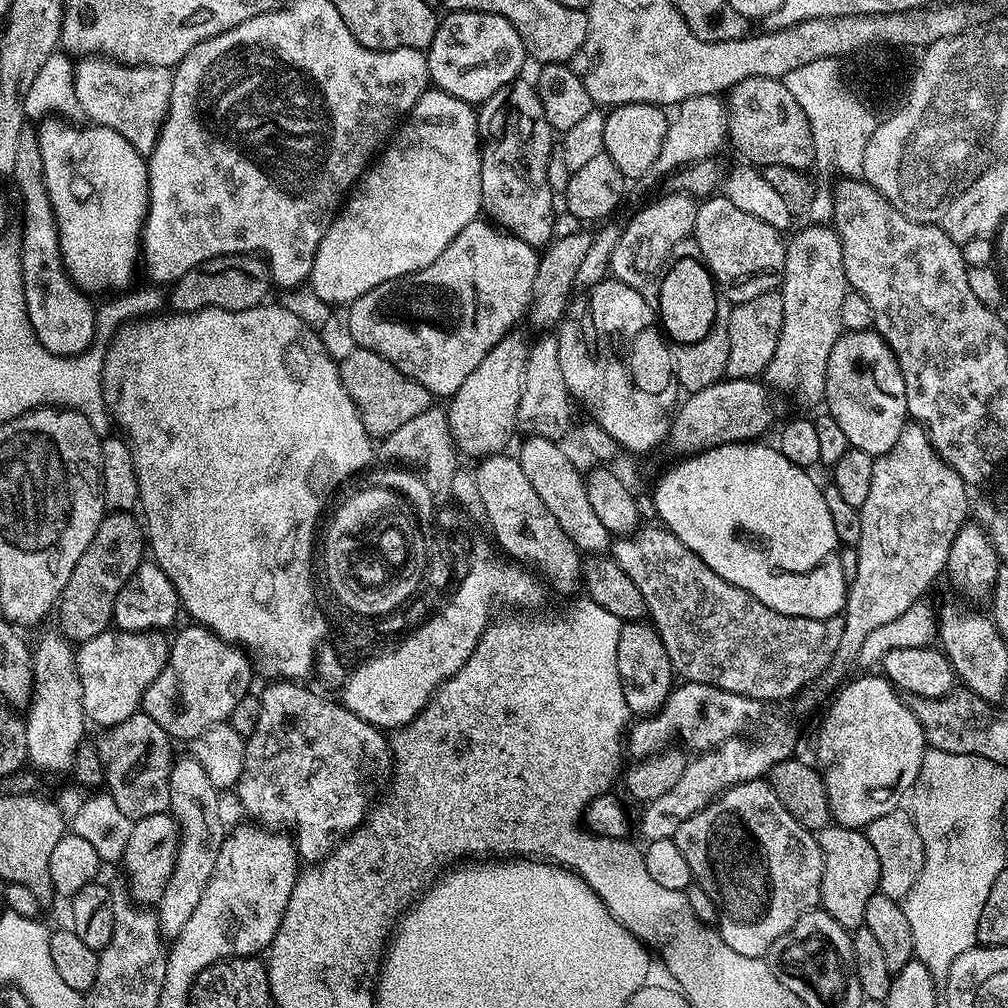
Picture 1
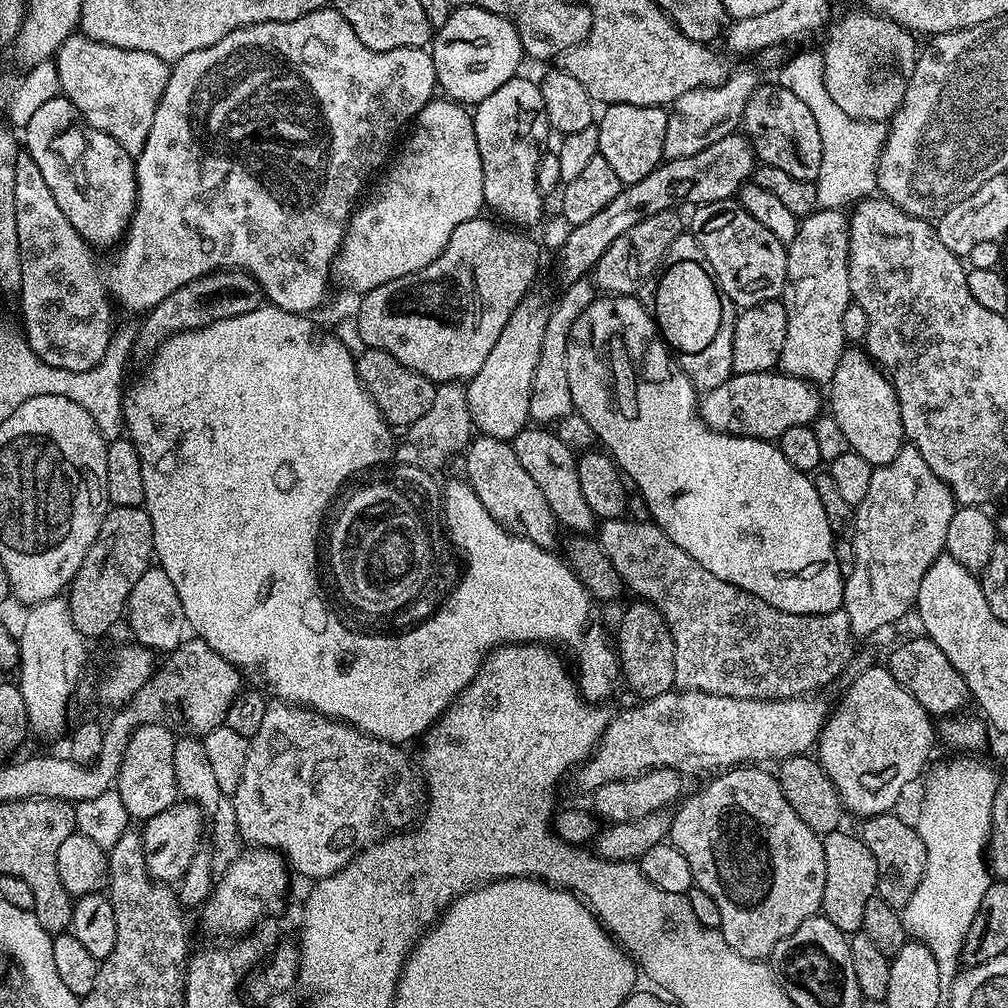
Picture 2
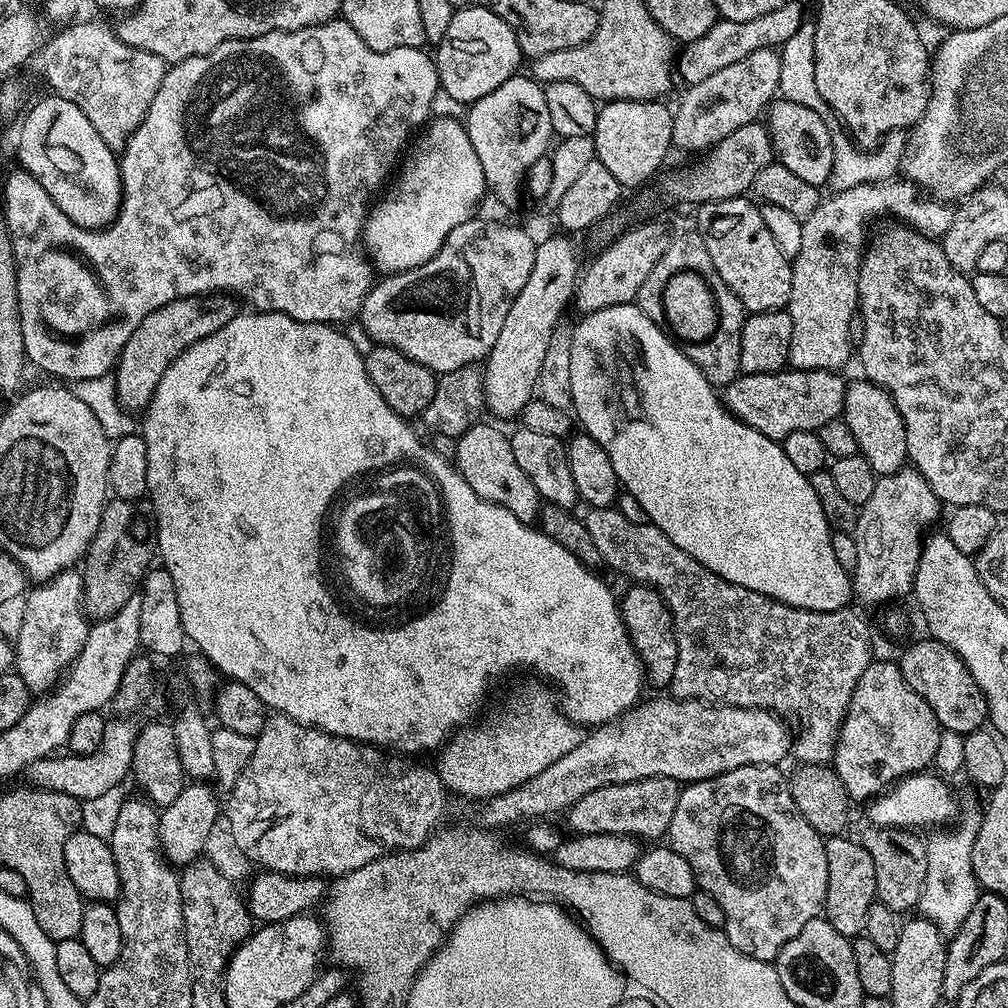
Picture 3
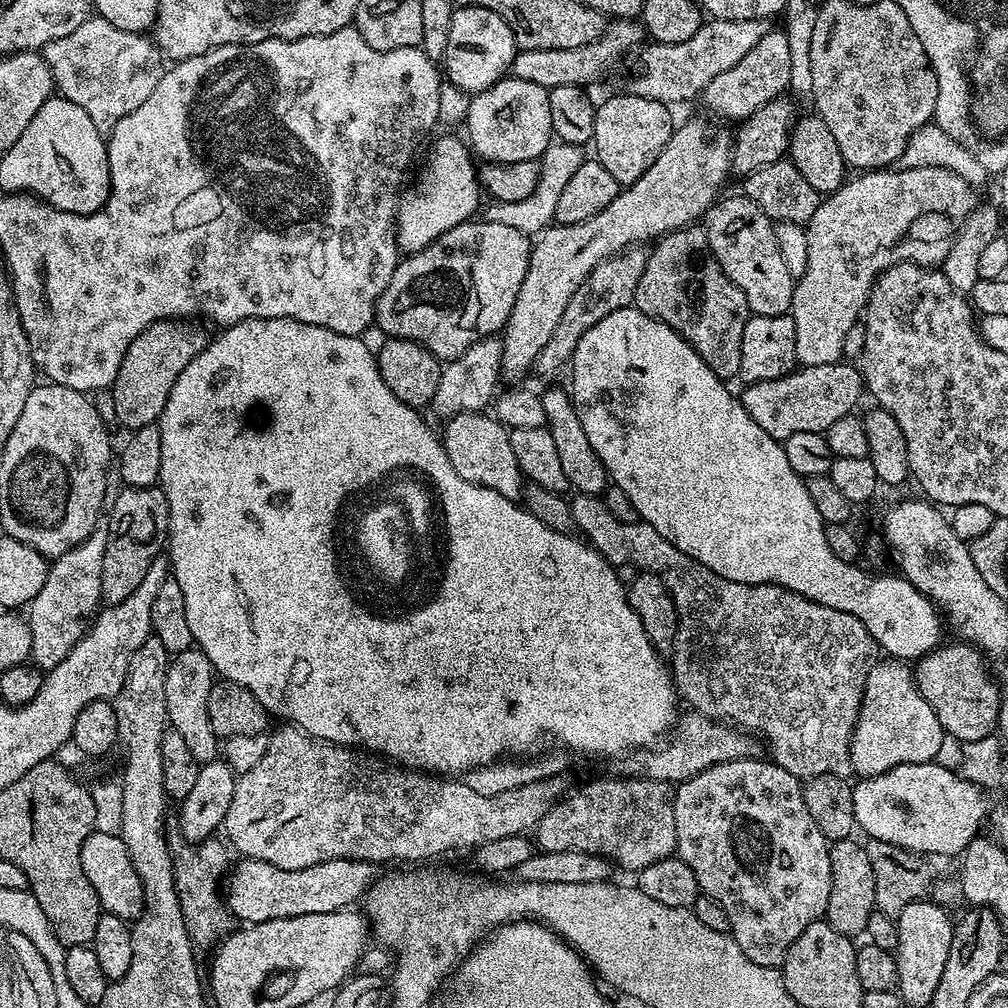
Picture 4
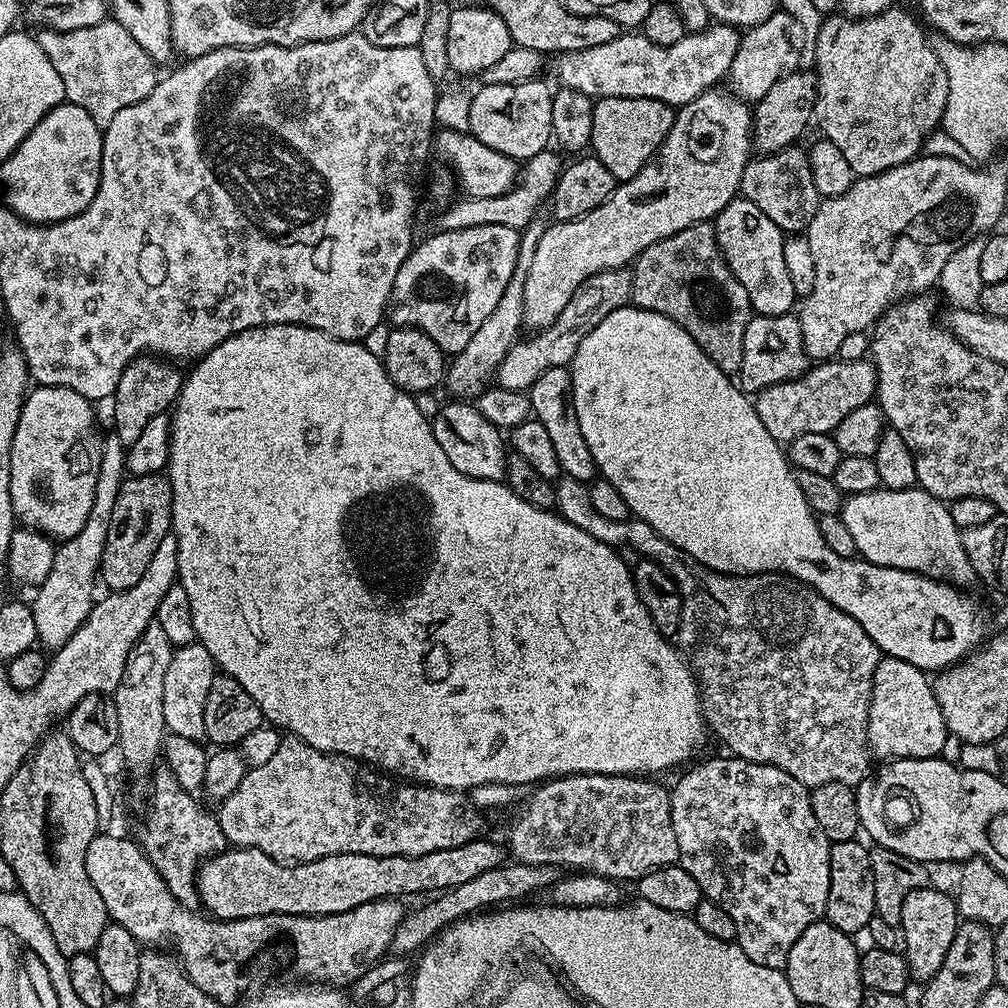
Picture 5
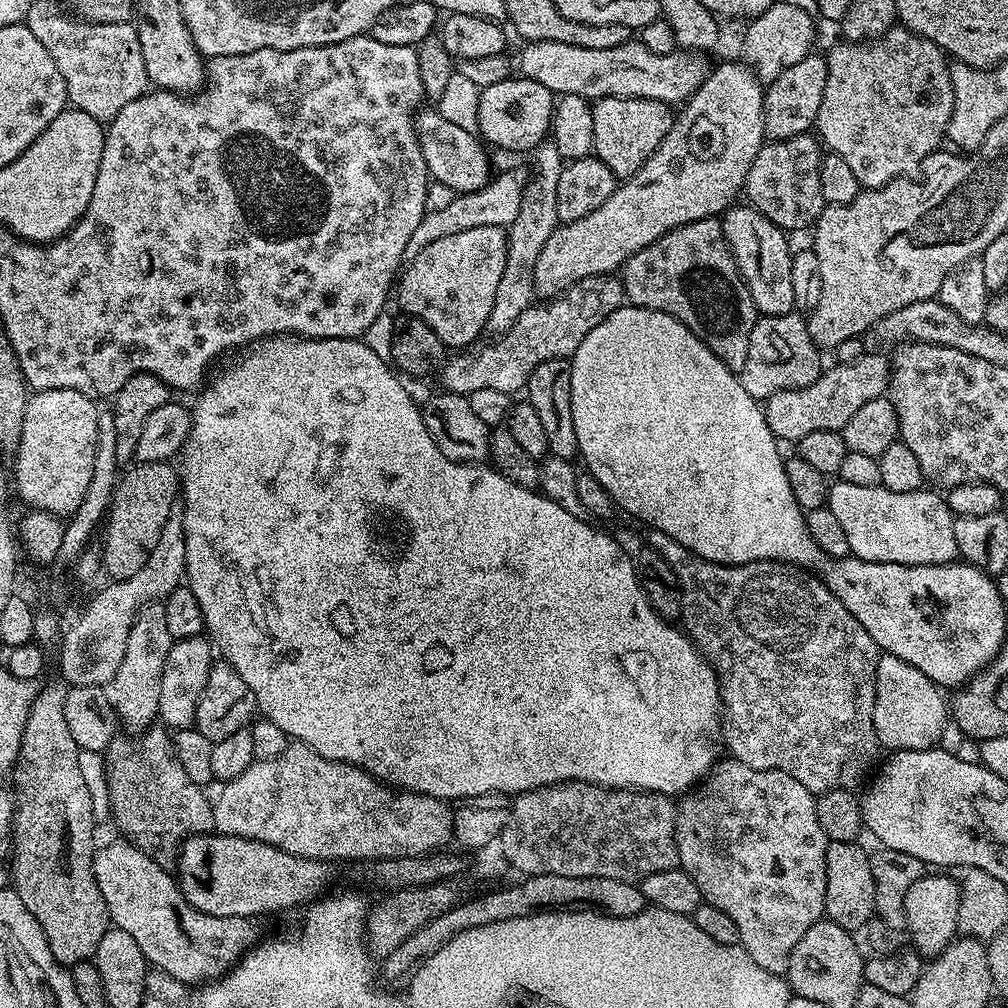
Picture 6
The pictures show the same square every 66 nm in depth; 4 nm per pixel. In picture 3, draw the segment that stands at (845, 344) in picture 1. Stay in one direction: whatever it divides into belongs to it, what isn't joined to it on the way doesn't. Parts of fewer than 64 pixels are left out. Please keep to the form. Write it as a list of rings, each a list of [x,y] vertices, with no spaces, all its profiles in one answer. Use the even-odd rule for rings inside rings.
[[[857,378],[853,384],[851,381],[844,390],[842,418],[854,433],[859,453],[870,462],[877,477],[893,475],[905,467],[908,460],[905,426],[885,388],[863,378]]]

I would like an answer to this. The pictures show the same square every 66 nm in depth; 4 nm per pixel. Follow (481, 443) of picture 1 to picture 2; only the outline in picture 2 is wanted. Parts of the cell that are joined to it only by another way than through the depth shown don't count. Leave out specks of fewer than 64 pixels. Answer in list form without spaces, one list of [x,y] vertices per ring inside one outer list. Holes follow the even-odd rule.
[[[533,290],[510,314],[510,322],[502,326],[494,350],[482,362],[482,370],[467,381],[468,407],[472,410],[473,425],[483,435],[493,436],[499,440],[511,441],[519,432],[529,427],[528,415],[530,390],[534,366],[538,366],[538,354],[542,354],[542,334],[546,334],[546,322],[550,311],[549,301],[544,301]]]

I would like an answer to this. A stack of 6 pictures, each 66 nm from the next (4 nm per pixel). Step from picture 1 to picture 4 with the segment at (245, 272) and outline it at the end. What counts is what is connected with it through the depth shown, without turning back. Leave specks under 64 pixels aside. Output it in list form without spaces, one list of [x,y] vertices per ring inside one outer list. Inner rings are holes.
[[[180,318],[159,320],[146,330],[142,330],[142,334],[134,338],[134,342],[130,342],[130,350],[126,350],[122,366],[118,366],[118,378],[114,378],[110,389],[117,425],[121,424],[122,427],[128,428],[129,433],[133,433],[142,426],[150,426],[159,421],[161,414],[164,413],[166,398],[170,398],[170,390],[174,390],[174,382],[178,382],[178,374],[186,370],[186,366],[203,350],[210,339],[210,333],[203,326],[205,327],[203,323],[185,322]]]

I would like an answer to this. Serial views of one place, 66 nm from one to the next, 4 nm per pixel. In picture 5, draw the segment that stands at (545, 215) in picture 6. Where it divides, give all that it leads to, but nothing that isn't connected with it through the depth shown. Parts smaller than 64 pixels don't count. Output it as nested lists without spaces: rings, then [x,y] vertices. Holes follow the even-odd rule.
[[[543,219],[532,220],[520,232],[520,249],[518,250],[518,262],[506,290],[502,294],[498,306],[478,326],[474,338],[466,342],[461,352],[451,357],[446,368],[446,388],[453,392],[456,398],[475,398],[493,383],[497,368],[506,358],[506,354],[512,349],[522,332],[524,322],[524,287],[526,286],[526,274],[530,270],[530,262],[534,262],[534,250],[538,250],[538,238],[542,238],[546,224]]]

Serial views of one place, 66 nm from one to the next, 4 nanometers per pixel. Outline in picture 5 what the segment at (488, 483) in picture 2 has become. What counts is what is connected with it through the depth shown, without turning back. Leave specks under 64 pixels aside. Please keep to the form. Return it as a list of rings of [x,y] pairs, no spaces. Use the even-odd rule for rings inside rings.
[[[452,402],[456,404],[444,404],[436,412],[436,417],[431,417],[430,423],[434,438],[438,438],[438,446],[450,458],[450,466],[469,478],[479,480],[504,480],[504,471],[510,452],[506,447],[506,440],[502,437],[501,429],[495,428],[477,410],[472,402]]]

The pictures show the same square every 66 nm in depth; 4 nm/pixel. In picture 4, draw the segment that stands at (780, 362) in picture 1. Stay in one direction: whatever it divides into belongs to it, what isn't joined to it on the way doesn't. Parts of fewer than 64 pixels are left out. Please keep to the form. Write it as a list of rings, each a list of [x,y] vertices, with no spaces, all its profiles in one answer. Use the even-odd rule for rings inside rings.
[[[901,166],[895,170],[864,170],[853,178],[845,179],[844,184],[837,192],[829,192],[823,197],[814,210],[814,218],[806,226],[806,270],[795,281],[792,289],[792,307],[790,315],[794,322],[794,350],[797,361],[801,365],[810,364],[834,364],[843,357],[842,342],[846,342],[846,334],[850,331],[850,326],[854,326],[861,319],[862,313],[868,306],[868,296],[872,293],[872,286],[876,282],[877,276],[885,268],[894,266],[901,262],[911,262],[925,266],[943,265],[946,254],[950,254],[950,246],[956,240],[960,228],[966,222],[968,215],[978,206],[976,200],[977,189],[956,173],[952,173],[950,168],[914,168],[904,169]]]

